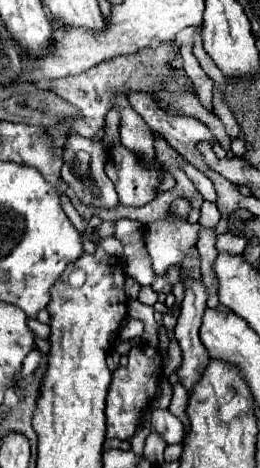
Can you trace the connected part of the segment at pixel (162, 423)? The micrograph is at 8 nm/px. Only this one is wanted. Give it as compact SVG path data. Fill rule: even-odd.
M154 410L150 426L164 438L166 444L182 444L184 424L174 414L170 414L170 410Z

